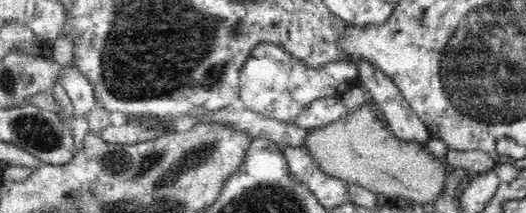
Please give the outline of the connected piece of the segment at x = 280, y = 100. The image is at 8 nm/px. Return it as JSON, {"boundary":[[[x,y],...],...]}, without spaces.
{"boundary":[[[261,43],[249,53],[241,74],[240,97],[247,110],[280,122],[295,123],[305,105],[321,97],[342,98],[353,85],[358,85],[359,70],[344,60],[325,65],[321,70],[311,70],[289,52],[273,43]]]}

